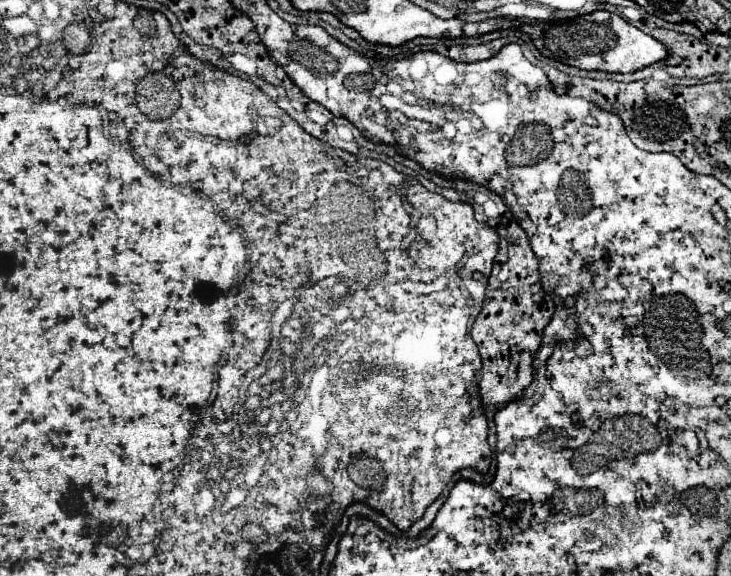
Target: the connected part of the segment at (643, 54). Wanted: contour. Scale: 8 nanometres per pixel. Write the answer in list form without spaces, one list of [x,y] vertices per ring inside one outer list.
[[[593,11],[557,23],[535,23],[529,29],[529,37],[545,57],[587,71],[599,69],[609,73],[633,73],[667,57],[667,49],[663,43],[609,11]]]

